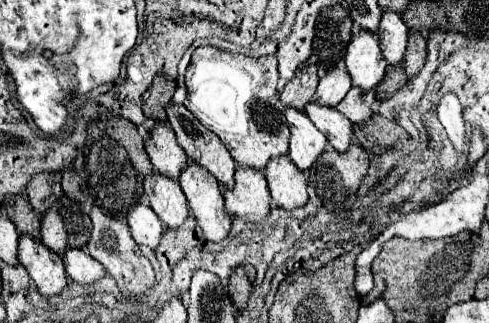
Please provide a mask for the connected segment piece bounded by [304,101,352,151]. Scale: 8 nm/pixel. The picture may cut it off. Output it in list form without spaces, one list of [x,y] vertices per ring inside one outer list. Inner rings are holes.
[[[314,101],[304,107],[310,121],[326,135],[336,151],[346,151],[352,141],[352,121],[346,119],[336,107],[318,105]]]

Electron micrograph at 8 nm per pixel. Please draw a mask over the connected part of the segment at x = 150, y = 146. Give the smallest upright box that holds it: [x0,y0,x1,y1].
[144,121,188,179]

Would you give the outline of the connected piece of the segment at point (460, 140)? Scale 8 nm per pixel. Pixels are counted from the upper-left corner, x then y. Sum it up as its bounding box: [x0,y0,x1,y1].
[436,93,466,151]

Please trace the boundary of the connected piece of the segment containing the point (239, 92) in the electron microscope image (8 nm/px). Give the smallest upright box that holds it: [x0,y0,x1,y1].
[184,47,290,169]

